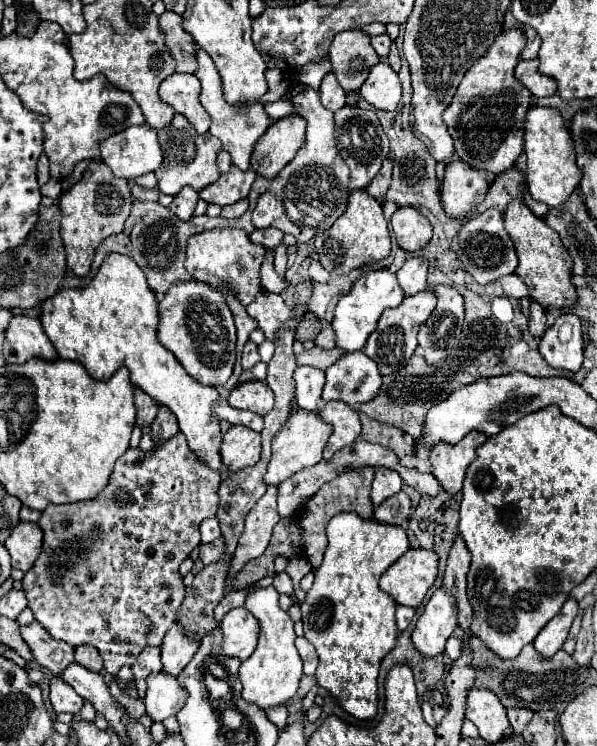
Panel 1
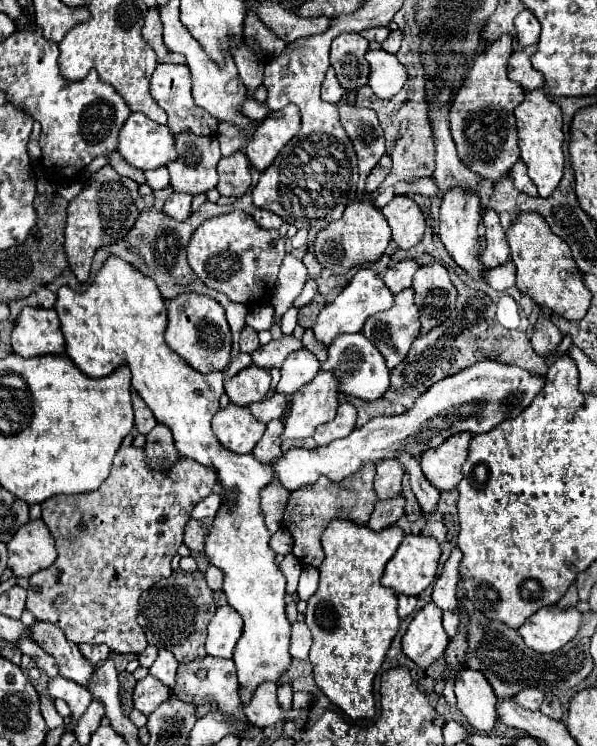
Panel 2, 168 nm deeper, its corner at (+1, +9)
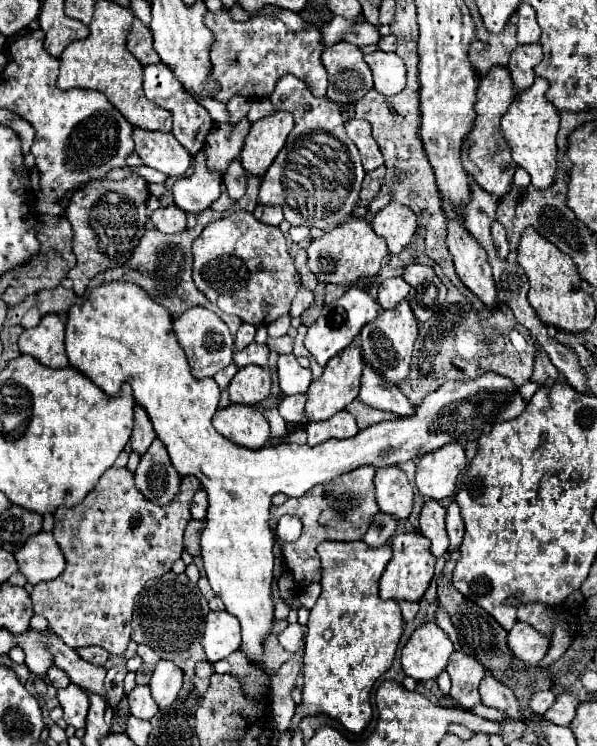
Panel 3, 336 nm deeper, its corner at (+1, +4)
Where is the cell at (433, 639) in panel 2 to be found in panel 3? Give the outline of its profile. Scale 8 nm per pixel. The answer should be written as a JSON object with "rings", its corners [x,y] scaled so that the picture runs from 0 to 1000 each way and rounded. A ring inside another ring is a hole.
{"rings":[[[712,834],[682,858],[672,874],[672,890],[682,906],[712,914],[745,898],[755,874],[759,863],[752,853],[729,834]]]}

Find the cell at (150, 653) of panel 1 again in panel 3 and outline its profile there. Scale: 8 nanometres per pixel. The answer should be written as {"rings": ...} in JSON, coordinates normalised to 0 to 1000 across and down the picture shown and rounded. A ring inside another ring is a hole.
{"rings":[[[236,863],[236,866],[229,869],[229,877],[236,879],[236,885],[240,885],[243,890],[253,890],[253,893],[263,893],[263,887],[270,885],[266,877],[263,877],[260,871],[253,871],[250,866],[243,866],[243,863]]]}

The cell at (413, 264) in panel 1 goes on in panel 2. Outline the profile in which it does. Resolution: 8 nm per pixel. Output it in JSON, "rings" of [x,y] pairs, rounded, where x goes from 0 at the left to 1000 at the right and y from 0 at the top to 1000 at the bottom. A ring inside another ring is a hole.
{"rings":[[[678,347],[678,350],[672,350],[672,353],[658,355],[658,358],[652,358],[638,374],[645,374],[648,387],[662,395],[662,393],[668,393],[668,390],[688,385],[692,369],[695,369],[698,361],[702,361],[702,355],[698,355],[695,350]]]}

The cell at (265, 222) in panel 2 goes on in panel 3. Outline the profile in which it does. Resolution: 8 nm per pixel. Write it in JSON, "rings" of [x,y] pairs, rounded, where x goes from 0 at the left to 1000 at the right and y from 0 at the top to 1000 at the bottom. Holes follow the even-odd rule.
{"rings":[[[434,273],[424,284],[424,290],[441,298],[441,300],[454,300],[454,303],[467,303],[474,295],[474,282],[471,276],[441,276]]]}

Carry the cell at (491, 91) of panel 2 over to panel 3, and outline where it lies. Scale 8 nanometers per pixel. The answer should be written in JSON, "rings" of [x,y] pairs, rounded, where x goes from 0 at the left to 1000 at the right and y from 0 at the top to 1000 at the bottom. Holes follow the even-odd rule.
{"rings":[[[826,88],[802,110],[802,121],[799,121],[799,137],[796,137],[796,164],[789,177],[782,180],[782,212],[786,217],[802,228],[802,236],[789,236],[809,255],[816,255],[819,260],[839,265],[853,257],[856,252],[856,241],[859,233],[866,228],[866,220],[856,212],[856,201],[853,193],[839,177],[839,158],[843,153],[853,147],[853,139],[859,139],[863,134],[863,115],[856,107],[856,99],[846,88]]]}

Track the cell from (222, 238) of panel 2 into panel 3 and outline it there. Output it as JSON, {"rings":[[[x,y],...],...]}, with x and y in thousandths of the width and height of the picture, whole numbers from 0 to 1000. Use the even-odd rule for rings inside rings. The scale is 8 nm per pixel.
{"rings":[[[400,282],[384,287],[380,292],[370,292],[363,298],[353,298],[343,303],[337,316],[323,324],[323,378],[327,383],[377,421],[394,421],[407,432],[424,437],[447,437],[451,432],[464,429],[471,421],[484,418],[484,410],[497,394],[494,381],[497,359],[491,357],[491,346],[481,338],[477,316],[464,303],[437,300],[424,292],[420,284]]]}

